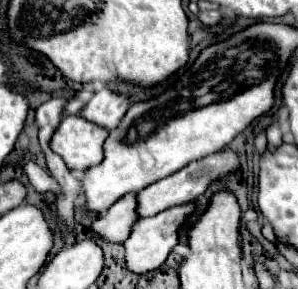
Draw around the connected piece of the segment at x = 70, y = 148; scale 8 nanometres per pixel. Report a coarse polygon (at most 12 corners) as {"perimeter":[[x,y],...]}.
{"perimeter":[[81,116],[61,120],[51,150],[71,172],[103,158],[105,128]]}

